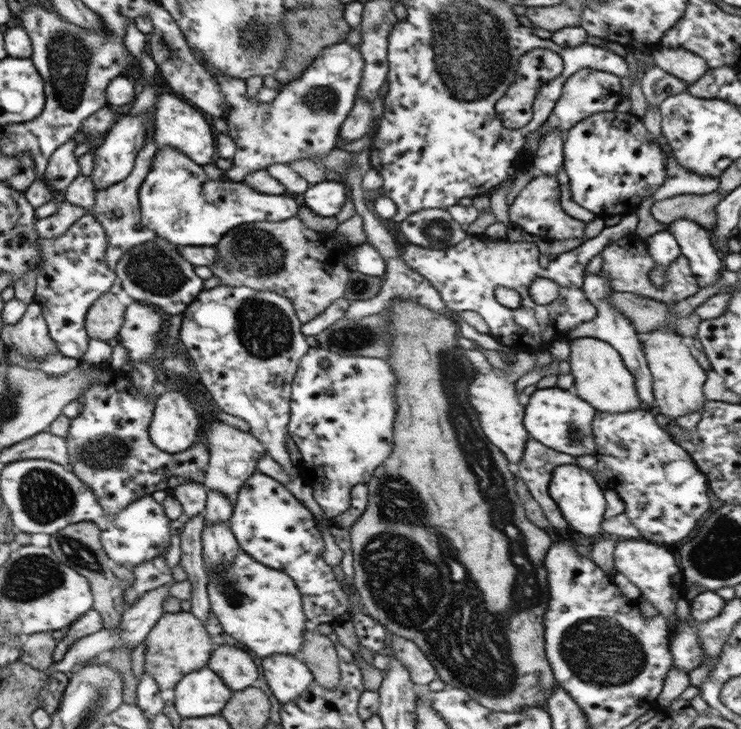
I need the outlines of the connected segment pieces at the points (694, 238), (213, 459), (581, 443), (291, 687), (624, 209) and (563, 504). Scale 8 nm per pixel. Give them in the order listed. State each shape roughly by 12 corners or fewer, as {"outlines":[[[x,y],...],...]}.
{"outlines":[[[680,219],[669,232],[700,287],[717,283],[723,254],[712,232]],[[212,421],[202,483],[234,504],[267,454],[252,433]],[[573,390],[525,399],[530,438],[572,456],[595,455],[596,410]],[[298,655],[262,660],[280,703],[296,700],[314,683]],[[597,112],[564,137],[572,200],[636,214],[666,183],[643,119]],[[552,471],[550,496],[570,528],[602,532],[607,502],[592,474]]]}

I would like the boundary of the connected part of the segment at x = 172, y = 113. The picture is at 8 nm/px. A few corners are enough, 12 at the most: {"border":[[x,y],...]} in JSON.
{"border":[[181,96],[158,97],[157,150],[173,146],[196,162],[213,163],[210,117]]}

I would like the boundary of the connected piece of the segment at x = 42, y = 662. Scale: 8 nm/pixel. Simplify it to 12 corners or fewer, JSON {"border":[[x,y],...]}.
{"border":[[51,633],[25,636],[19,661],[38,671],[54,663]]}

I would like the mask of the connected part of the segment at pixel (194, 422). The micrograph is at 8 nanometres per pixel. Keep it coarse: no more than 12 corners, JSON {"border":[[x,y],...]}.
{"border":[[182,389],[155,400],[149,437],[163,452],[198,442],[200,412]]}

